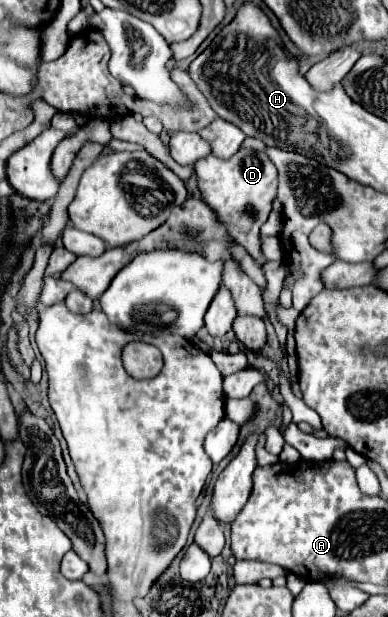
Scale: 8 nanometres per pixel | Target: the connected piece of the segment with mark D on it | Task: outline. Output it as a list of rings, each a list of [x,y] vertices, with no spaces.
[[[241,148],[229,160],[209,154],[197,160],[195,174],[203,202],[207,202],[217,212],[231,236],[235,236],[235,240],[253,256],[257,266],[261,266],[265,258],[261,254],[259,228],[267,222],[279,186],[279,174],[271,158],[265,152],[255,152],[249,148]]]

